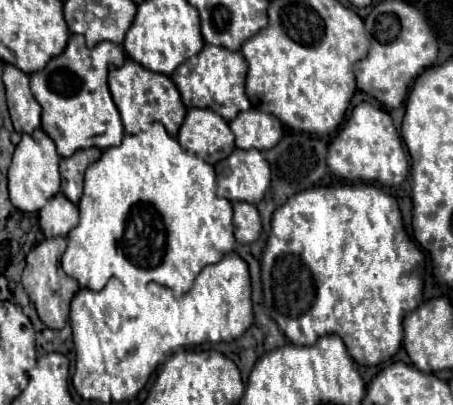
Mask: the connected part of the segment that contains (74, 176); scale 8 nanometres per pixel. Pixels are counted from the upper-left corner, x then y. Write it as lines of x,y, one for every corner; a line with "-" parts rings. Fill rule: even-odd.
85,148
75,152
69,158
61,158
61,192
77,204
83,194
83,174
91,162
95,162
101,156
99,148

